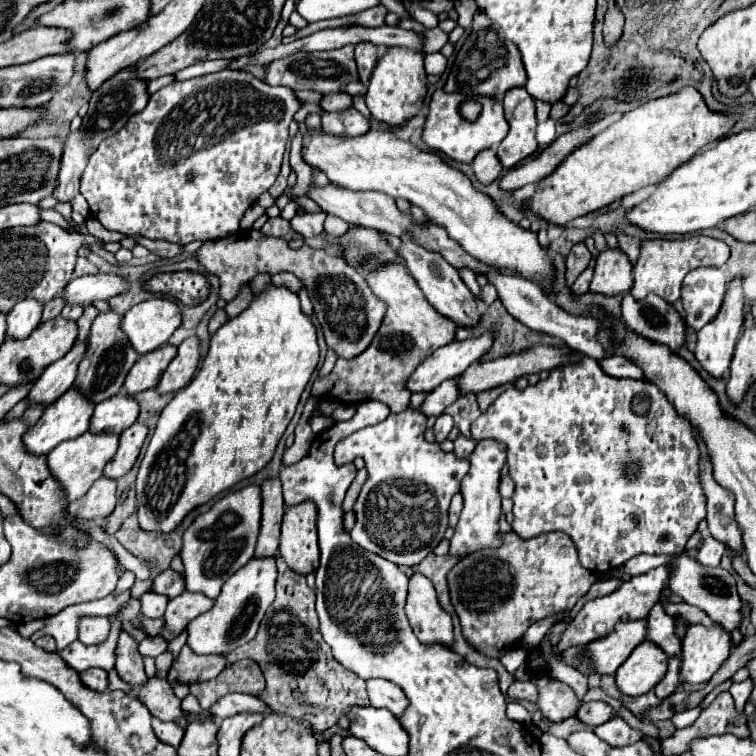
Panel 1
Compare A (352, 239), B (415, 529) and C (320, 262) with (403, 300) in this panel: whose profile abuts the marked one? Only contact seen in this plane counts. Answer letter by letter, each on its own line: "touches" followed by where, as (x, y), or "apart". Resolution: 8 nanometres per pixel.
A: touches (383, 265)
B: touches (400, 412)
C: touches (380, 324)

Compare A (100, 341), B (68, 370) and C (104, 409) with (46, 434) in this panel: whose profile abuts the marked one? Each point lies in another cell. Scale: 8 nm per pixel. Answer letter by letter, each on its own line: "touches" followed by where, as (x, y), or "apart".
A: touches (84, 395)
B: touches (59, 395)
C: touches (91, 417)

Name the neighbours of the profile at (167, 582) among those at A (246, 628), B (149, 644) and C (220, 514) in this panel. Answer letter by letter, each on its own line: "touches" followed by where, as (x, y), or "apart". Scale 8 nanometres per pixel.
A: apart
B: apart
C: touches (184, 583)

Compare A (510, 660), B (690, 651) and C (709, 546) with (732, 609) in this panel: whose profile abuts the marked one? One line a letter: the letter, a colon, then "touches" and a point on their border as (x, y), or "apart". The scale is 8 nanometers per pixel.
A: apart
B: touches (724, 627)
C: touches (703, 565)

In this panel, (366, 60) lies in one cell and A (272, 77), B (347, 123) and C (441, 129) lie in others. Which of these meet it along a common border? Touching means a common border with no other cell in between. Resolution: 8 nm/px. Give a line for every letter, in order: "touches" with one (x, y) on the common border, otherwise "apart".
A: touches (355, 62)
B: apart
C: apart

